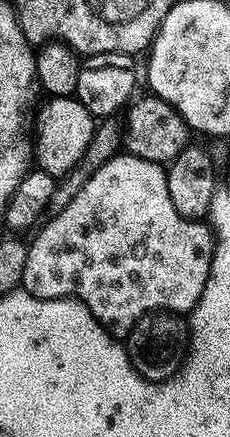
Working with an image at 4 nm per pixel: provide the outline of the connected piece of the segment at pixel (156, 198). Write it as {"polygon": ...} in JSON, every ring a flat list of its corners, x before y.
{"polygon":[[129,154,116,155,108,162,104,162,104,166,100,166,100,170,96,170,96,174,92,174,92,178,88,178,88,182,84,182,84,186,80,186,76,198,72,198,72,202,68,202,68,206,58,208,55,213,54,217,51,215,33,233,33,236,35,235,34,241,29,241,26,249,26,261,24,262,21,287,28,294,32,294,37,300,65,300,73,298,82,301,84,306,88,306,91,314,101,322,103,328,115,338,124,338,130,333,132,326,136,326,136,322,141,316,145,316,148,312,157,312,159,310,165,310,171,314,189,314,193,312,198,304,200,294,204,294,204,286,208,282,208,274,212,266,212,258,214,257,214,234,209,223,184,218,176,210,176,206,172,206,172,198,168,194,166,168,163,165,151,160,145,160,139,156,131,156]]}

